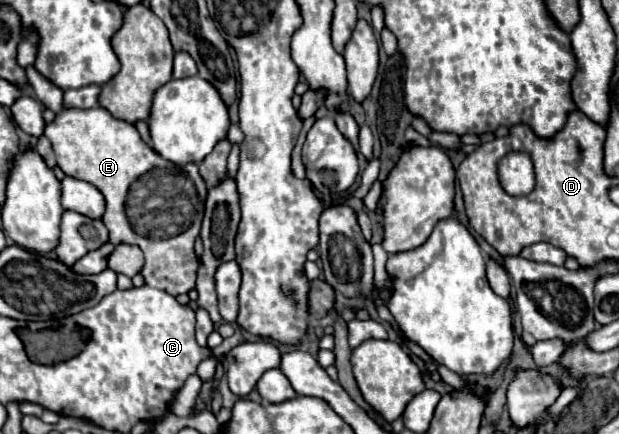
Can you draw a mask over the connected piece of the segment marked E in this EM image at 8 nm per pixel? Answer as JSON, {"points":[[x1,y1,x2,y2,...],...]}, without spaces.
{"points":[[103,107,63,109,61,113,55,115,55,119,49,125,45,125,45,137,51,141,57,157,57,165,63,169,65,175,87,181,103,193,107,201,103,223,109,229,109,241,113,245,131,243,141,247,141,251,145,253,145,265,141,269,145,283,149,287,163,289,169,295,189,293,191,289,195,289,199,259,195,255,193,241,201,229,201,219,203,219,205,199,207,199,207,189,205,183,201,181,197,165,189,163,181,167,163,159,141,139,135,125,115,119]]}

